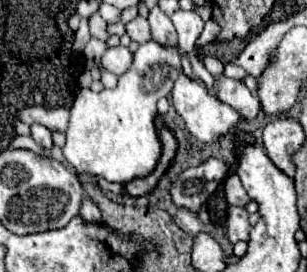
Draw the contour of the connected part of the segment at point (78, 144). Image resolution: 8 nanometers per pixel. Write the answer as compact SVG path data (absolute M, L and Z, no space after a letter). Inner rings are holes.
M147 41L135 51L131 69L119 77L119 83L115 89L105 89L101 93L95 93L91 89L81 89L71 107L67 143L63 147L67 161L79 173L91 173L95 177L103 177L111 183L121 183L121 185L137 177L147 177L155 169L157 159L161 155L161 143L155 131L155 115L157 115L155 103L161 97L167 97L171 93L179 73L181 73L181 57L177 49L165 49L155 41Z

